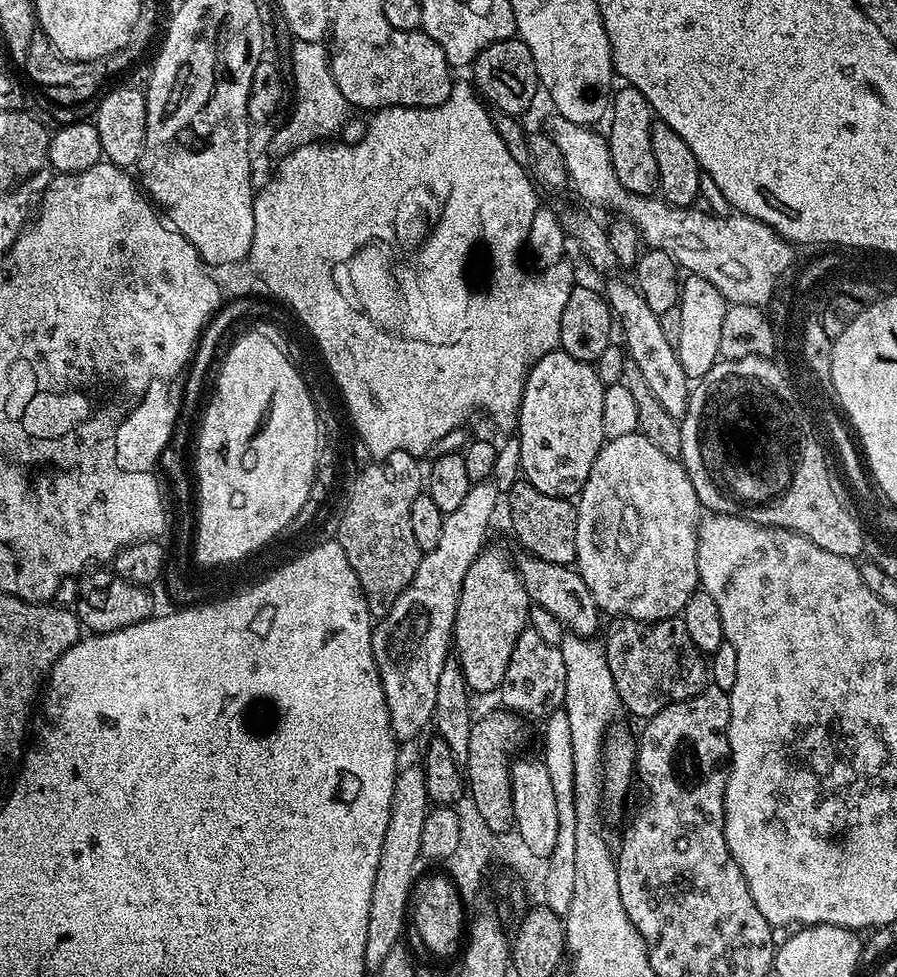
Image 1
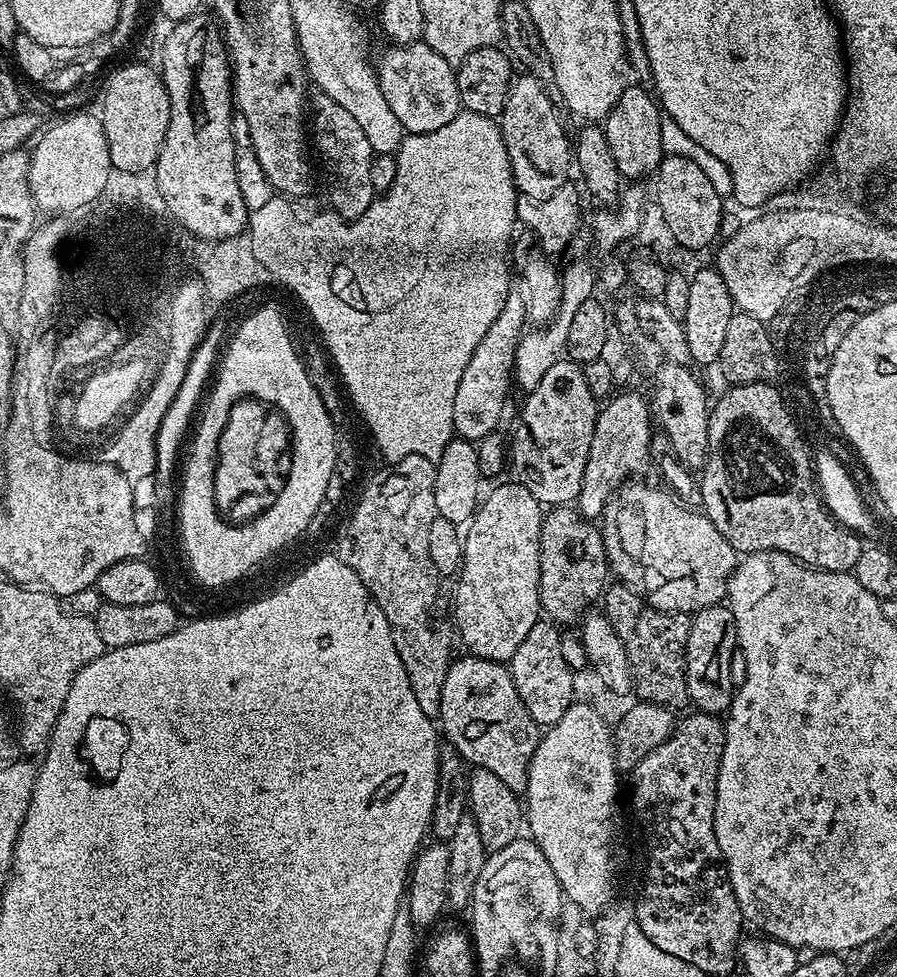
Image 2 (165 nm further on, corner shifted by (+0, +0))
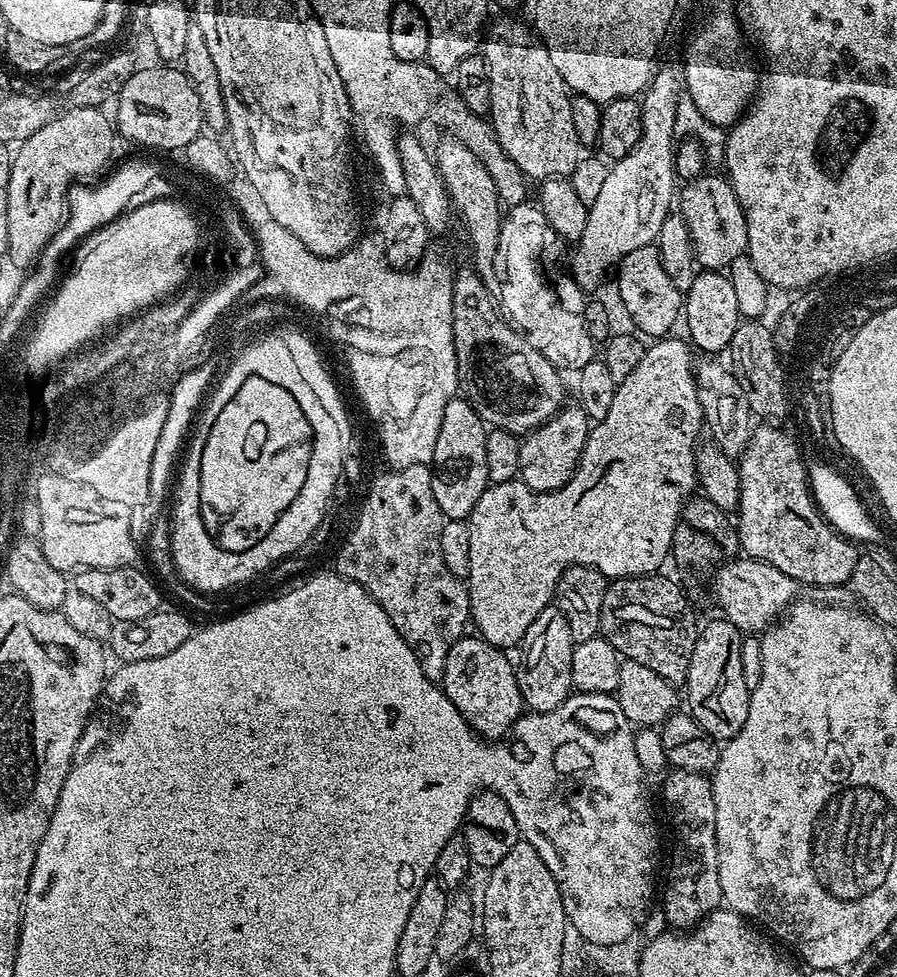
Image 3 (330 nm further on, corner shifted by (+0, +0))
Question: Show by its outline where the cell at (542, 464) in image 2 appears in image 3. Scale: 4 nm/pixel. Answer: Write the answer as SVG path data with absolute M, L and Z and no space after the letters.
M578 406L568 407L561 407L541 428L536 428L521 439L519 479L535 492L556 492L566 486L580 464L582 450L588 441L590 421Z

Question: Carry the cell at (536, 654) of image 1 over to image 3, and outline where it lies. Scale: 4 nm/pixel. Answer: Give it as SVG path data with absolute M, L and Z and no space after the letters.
M555 603L548 604L534 618L530 630L524 636L524 661L516 668L518 690L524 699L525 709L533 712L549 712L568 699L572 687L572 659L577 643L570 634L570 622L566 622L566 614Z

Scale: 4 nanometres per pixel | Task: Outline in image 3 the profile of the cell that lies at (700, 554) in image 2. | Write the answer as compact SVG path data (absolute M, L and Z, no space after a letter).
M732 558L721 563L715 572L712 592L716 595L717 606L724 611L721 612L723 619L730 621L744 634L763 633L788 611L788 605L798 596L798 585L794 578L782 574L778 566L770 566L761 560Z

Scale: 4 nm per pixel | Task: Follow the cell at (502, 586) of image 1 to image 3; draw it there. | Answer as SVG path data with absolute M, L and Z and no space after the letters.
M660 338L649 343L645 347L638 366L635 366L624 381L617 383L614 403L610 406L610 414L606 414L606 418L595 421L594 427L589 431L586 446L582 450L580 464L570 478L570 482L566 482L566 486L562 486L556 492L535 492L530 486L526 486L523 480L517 478L501 484L489 484L487 490L482 494L482 498L478 498L471 516L467 519L470 530L470 570L466 577L466 583L472 607L470 620L474 628L476 624L475 631L478 635L494 645L495 648L509 650L508 648L514 647L515 644L517 647L523 641L534 622L534 618L538 618L538 614L542 614L544 607L553 603L558 578L572 564L584 564L609 578L623 578L626 576L650 576L659 573L663 569L660 567L663 566L664 559L669 559L676 527L682 523L680 511L684 508L684 499L692 491L695 493L698 488L696 449L698 441L701 439L701 437L699 438L700 432L702 434L702 429L705 427L702 406L699 404L699 390L696 386L694 359L692 360L693 349L687 339L672 339Z

